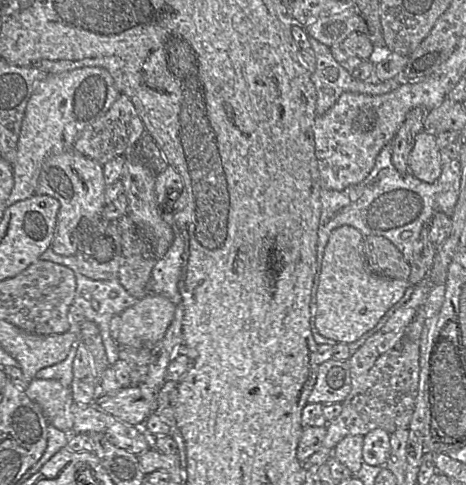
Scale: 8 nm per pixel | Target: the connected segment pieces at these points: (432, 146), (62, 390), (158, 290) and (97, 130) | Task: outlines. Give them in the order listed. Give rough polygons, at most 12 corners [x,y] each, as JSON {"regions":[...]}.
{"regions":[[[422,130],[408,173],[434,183],[442,172],[436,136]],[[34,378],[25,394],[51,426],[72,432],[70,387]],[[176,233],[155,261],[149,293],[180,305],[177,280],[183,239]],[[120,94],[71,149],[104,165],[144,133]]]}

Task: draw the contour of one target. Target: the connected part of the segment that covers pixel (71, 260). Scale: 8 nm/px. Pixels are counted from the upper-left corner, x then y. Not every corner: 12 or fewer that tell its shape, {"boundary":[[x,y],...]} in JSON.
{"boundary":[[49,247],[39,260],[71,269],[72,306],[99,329],[107,360],[119,358],[109,324],[138,300],[113,280],[91,280],[76,256]]}

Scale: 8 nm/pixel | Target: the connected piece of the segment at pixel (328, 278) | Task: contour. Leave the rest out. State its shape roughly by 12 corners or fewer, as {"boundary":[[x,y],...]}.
{"boundary":[[334,229],[323,253],[315,327],[353,343],[411,287],[372,273],[364,236]]}

